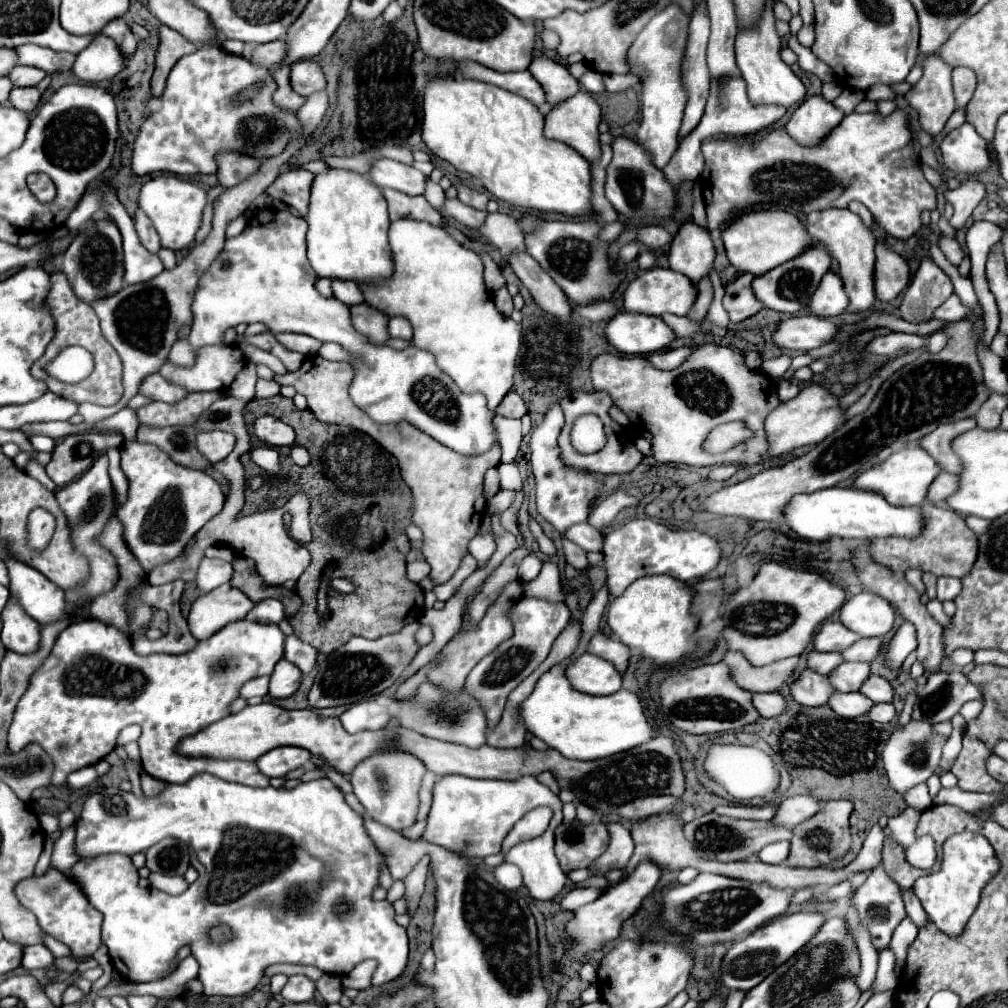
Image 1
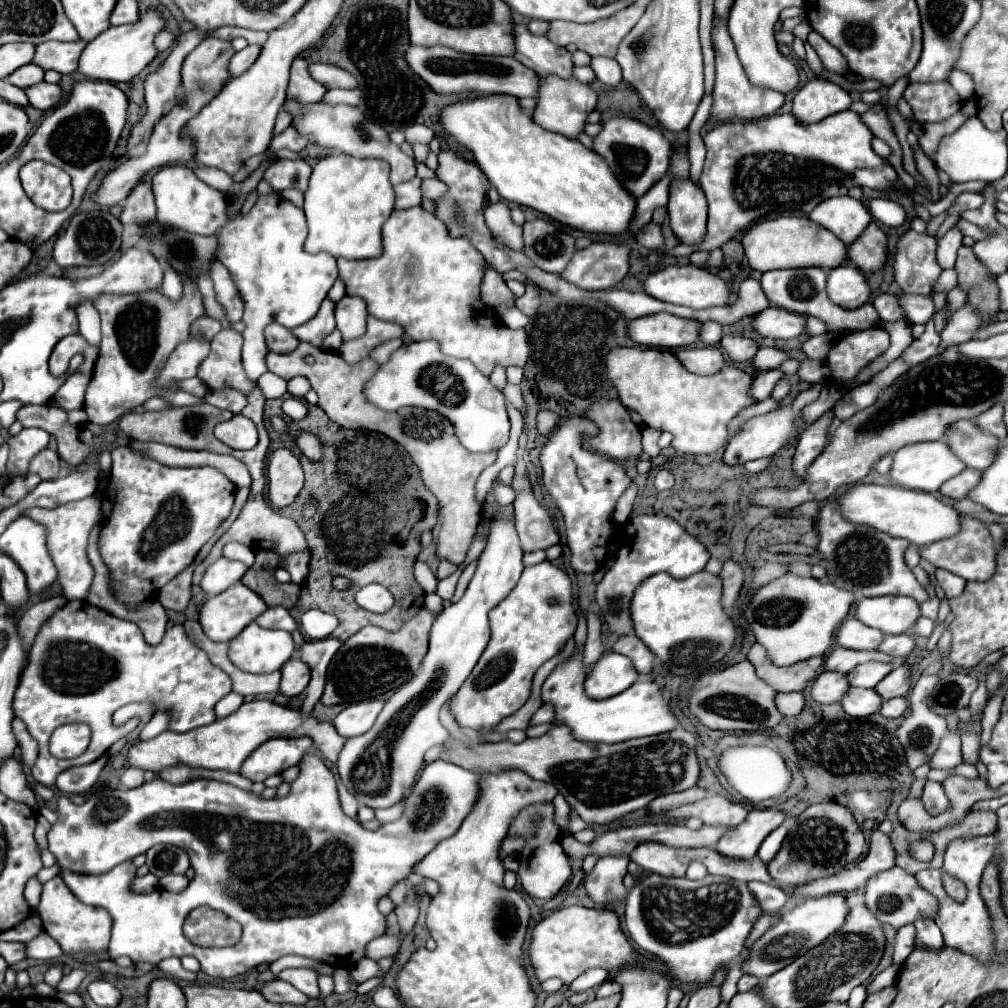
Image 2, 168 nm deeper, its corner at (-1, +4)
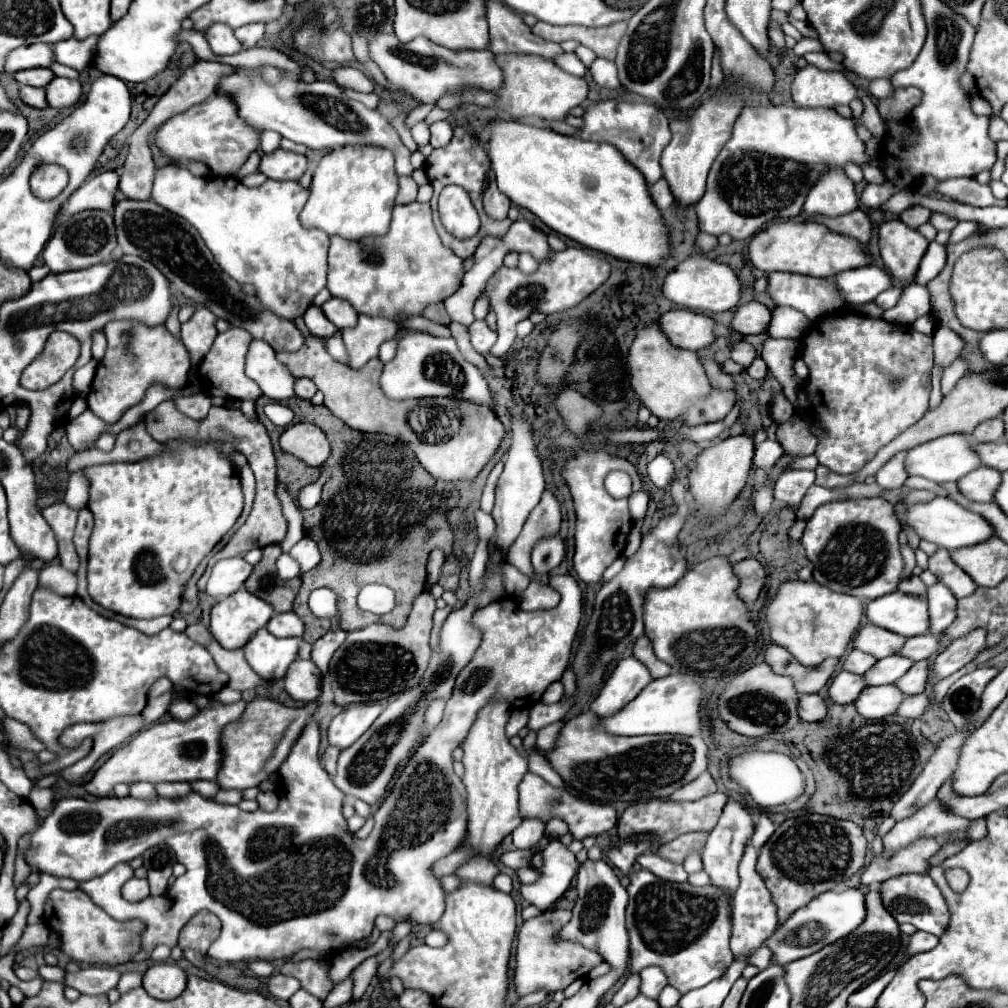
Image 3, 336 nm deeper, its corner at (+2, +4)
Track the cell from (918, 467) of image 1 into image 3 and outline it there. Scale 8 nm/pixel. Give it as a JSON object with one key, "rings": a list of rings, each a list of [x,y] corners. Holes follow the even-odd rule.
{"rings":[[[942,436],[906,454],[908,476],[922,476],[938,484],[956,482],[980,466],[966,436]]]}

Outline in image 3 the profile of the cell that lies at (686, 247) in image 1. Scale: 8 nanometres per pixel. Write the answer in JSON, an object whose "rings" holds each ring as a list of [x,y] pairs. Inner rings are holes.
{"rings":[[[738,94],[736,96],[714,96],[708,102],[704,102],[700,108],[696,108],[694,114],[688,118],[672,116],[670,120],[672,140],[662,152],[662,172],[678,206],[688,208],[696,204],[706,192],[708,170],[714,158],[718,156],[718,152],[722,150],[722,146],[730,140],[732,124],[738,118],[738,112],[742,110],[742,106],[744,102],[742,102],[742,96]]]}

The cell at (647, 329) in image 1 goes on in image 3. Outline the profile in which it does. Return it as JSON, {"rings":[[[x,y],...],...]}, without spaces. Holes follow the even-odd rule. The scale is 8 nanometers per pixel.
{"rings":[[[670,310],[658,318],[658,326],[678,348],[696,352],[714,342],[714,320],[692,310]]]}

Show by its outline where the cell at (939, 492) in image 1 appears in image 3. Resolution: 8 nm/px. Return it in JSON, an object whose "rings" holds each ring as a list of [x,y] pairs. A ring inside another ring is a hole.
{"rings":[[[980,466],[974,472],[970,472],[968,476],[960,478],[956,482],[956,486],[958,486],[960,494],[966,496],[968,500],[990,502],[994,488],[998,488],[998,480],[1000,480],[1000,472],[994,472],[992,468]]]}

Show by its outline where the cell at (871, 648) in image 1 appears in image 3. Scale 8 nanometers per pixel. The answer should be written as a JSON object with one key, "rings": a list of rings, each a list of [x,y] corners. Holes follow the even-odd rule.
{"rings":[[[922,634],[922,636],[912,636],[906,640],[906,644],[900,648],[900,656],[906,656],[914,662],[926,660],[938,650],[938,636],[940,634]]]}

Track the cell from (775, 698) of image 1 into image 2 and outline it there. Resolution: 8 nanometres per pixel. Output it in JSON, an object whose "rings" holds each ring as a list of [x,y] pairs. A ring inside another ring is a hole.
{"rings":[[[789,692],[789,694],[779,694],[775,698],[775,704],[783,716],[797,716],[805,706],[805,698],[801,692]]]}

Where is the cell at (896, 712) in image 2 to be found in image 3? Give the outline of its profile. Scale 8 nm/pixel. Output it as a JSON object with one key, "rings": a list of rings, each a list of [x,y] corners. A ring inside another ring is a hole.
{"rings":[[[916,694],[916,696],[904,696],[900,702],[896,714],[902,718],[918,718],[922,716],[930,706],[930,698],[926,694]]]}

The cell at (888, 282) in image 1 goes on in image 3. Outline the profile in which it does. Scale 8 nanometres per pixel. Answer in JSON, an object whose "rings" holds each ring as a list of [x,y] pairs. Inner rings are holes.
{"rings":[[[854,210],[846,216],[838,216],[834,220],[822,220],[822,218],[812,218],[812,220],[828,226],[836,234],[850,236],[850,238],[858,240],[862,246],[868,246],[868,242],[872,238],[872,224],[870,224],[866,212],[862,212],[862,210]]]}

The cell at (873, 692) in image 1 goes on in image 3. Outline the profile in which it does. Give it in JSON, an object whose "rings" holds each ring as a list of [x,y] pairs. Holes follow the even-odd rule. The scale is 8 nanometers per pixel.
{"rings":[[[920,660],[914,662],[914,666],[894,682],[894,686],[902,692],[902,694],[920,694],[924,692],[924,686],[928,682],[928,662]]]}

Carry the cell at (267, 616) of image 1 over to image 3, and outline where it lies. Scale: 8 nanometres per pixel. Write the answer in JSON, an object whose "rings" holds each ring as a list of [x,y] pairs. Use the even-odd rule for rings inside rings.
{"rings":[[[284,612],[284,614],[274,614],[266,624],[266,630],[274,636],[302,636],[304,624],[294,612]]]}

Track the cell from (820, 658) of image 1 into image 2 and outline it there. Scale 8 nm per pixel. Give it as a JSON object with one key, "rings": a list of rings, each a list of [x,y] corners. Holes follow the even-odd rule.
{"rings":[[[833,648],[825,656],[825,670],[837,670],[837,672],[847,674],[859,664],[865,664],[865,662],[871,662],[871,660],[885,662],[885,658],[889,658],[889,654],[883,654],[883,652],[857,652],[857,650],[849,650],[849,648]]]}

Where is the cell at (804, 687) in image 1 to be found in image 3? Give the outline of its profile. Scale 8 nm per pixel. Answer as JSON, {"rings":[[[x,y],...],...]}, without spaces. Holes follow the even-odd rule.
{"rings":[[[840,672],[828,684],[828,700],[836,702],[836,704],[852,704],[864,686],[866,684],[864,684],[862,676],[856,676],[850,672]]]}

